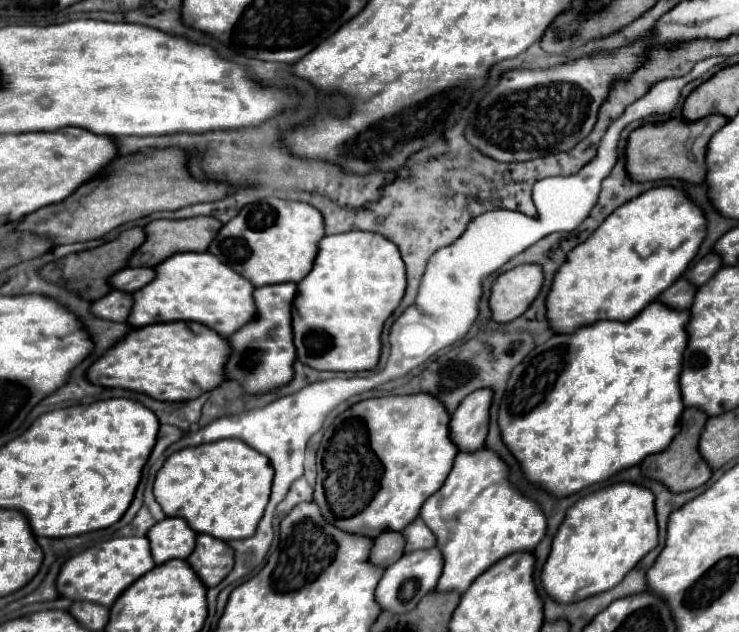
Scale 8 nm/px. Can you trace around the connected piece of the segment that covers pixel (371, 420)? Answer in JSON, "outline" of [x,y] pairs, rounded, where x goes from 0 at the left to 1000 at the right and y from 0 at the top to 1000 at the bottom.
{"outline":[[[566,622],[495,631],[476,641],[468,650],[468,660],[490,660],[490,666],[501,672],[501,704],[506,704],[506,717],[517,723],[517,736],[522,736],[522,755],[517,755],[517,774],[512,774],[512,786],[495,799],[495,812],[487,809],[479,818],[452,821],[447,828],[471,843],[493,837],[506,843],[517,843],[522,837],[544,840],[566,818],[571,796],[598,771],[612,742],[620,710],[609,698],[609,657],[604,647],[598,647],[593,631],[582,628],[579,622]]]}

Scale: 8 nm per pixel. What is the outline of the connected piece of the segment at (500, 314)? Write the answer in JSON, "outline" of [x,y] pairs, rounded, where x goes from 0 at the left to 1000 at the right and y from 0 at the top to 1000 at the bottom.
{"outline":[[[720,416],[677,432],[663,464],[666,505],[671,511],[690,511],[704,502],[731,464],[733,445],[733,422]]]}

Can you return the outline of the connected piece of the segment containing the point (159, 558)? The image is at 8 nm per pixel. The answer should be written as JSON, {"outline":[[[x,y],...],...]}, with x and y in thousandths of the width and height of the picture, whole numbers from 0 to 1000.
{"outline":[[[225,818],[222,824],[211,828],[200,840],[200,853],[206,881],[214,894],[230,884],[252,884],[265,862],[265,843],[249,821],[241,818]]]}

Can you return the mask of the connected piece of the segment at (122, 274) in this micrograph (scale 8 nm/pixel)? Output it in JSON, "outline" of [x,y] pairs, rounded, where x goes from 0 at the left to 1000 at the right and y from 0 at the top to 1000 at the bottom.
{"outline":[[[171,422],[171,426],[162,426],[157,435],[149,438],[149,451],[154,457],[162,457],[162,460],[187,460],[192,457],[203,441],[211,438],[211,429],[208,426],[198,426],[198,422]]]}

